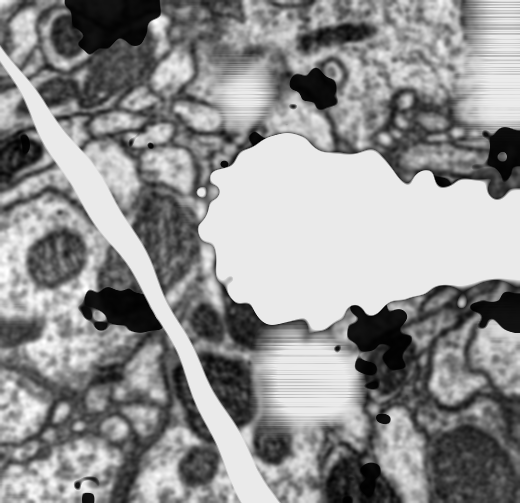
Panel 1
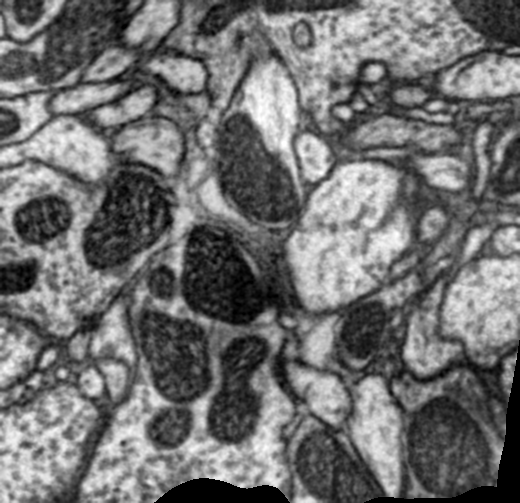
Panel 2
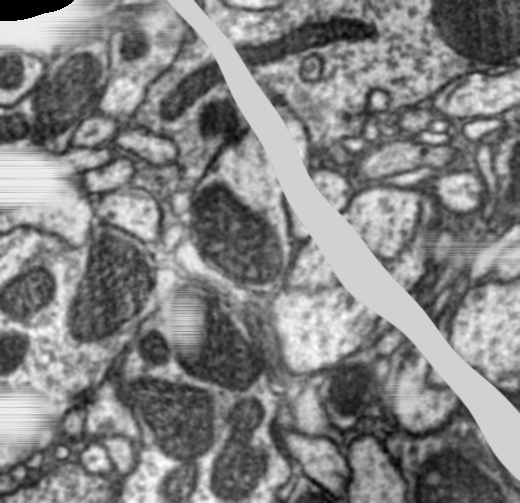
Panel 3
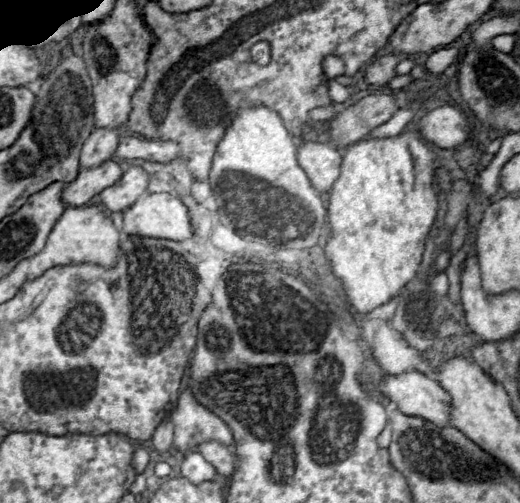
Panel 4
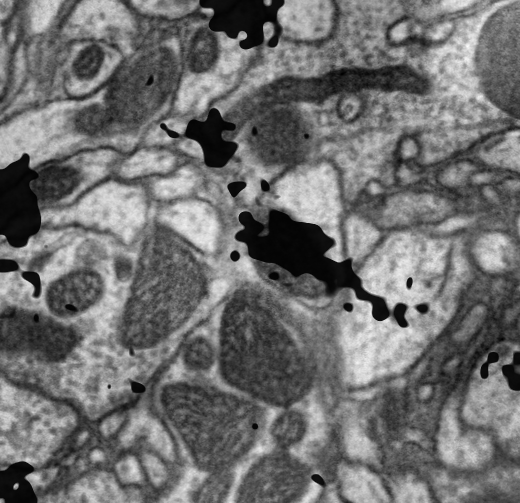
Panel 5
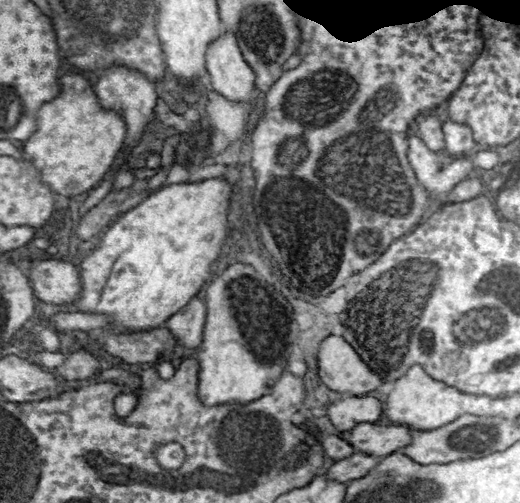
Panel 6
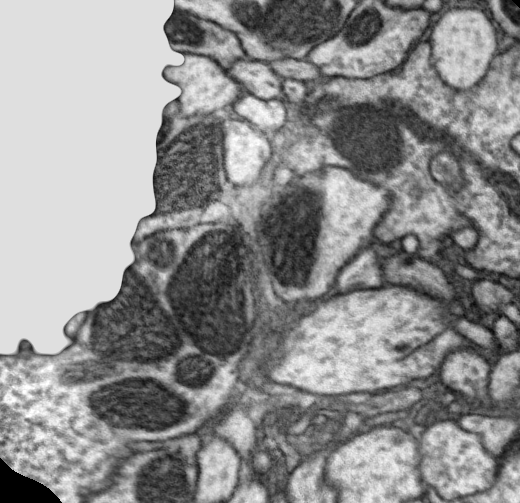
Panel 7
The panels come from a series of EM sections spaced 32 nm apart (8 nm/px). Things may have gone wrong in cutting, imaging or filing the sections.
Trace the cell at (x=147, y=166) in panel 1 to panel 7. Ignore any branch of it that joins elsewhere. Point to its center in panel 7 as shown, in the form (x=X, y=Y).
(x=247, y=151)

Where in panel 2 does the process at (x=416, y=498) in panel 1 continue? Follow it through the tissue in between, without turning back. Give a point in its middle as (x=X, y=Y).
(x=375, y=422)

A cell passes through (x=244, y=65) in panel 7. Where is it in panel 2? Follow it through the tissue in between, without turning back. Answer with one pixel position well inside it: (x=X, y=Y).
(x=78, y=99)

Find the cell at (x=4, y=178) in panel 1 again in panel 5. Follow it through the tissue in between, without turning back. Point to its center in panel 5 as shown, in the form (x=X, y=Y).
(x=57, y=184)

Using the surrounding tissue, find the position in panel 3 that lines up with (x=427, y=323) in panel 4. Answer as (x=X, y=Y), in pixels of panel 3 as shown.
(x=354, y=400)

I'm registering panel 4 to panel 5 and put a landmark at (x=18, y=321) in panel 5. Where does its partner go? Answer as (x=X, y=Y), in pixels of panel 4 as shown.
(x=38, y=376)

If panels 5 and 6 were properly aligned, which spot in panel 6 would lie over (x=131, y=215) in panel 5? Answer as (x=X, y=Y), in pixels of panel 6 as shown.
(x=408, y=391)

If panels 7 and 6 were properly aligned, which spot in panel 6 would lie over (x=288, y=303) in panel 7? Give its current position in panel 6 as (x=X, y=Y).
(x=233, y=262)

